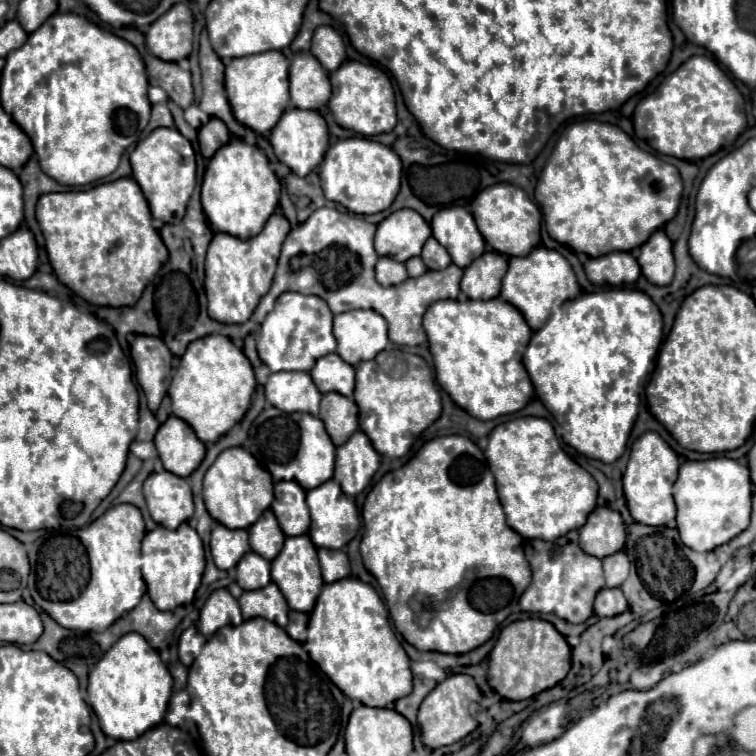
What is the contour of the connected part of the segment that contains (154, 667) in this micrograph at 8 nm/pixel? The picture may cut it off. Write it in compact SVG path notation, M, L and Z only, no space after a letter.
M138 633L120 637L90 671L88 699L108 737L130 741L164 721L172 697L172 675L160 655Z

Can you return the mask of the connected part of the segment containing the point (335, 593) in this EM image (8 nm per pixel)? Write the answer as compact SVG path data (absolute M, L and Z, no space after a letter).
M348 577L324 585L310 617L304 649L346 697L362 705L386 707L412 693L410 659L388 623L388 609L376 589L360 579Z

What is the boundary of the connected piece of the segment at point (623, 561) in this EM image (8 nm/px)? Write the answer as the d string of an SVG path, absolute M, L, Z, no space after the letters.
M618 551L616 555L610 555L608 559L604 559L602 563L604 563L606 587L620 587L626 581L628 567L630 567L630 561L628 561L626 553Z

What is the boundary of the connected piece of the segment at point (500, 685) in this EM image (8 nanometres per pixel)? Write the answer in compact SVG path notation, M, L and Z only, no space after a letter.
M524 619L506 625L488 657L488 685L504 699L522 701L560 683L570 671L570 645L542 619Z

